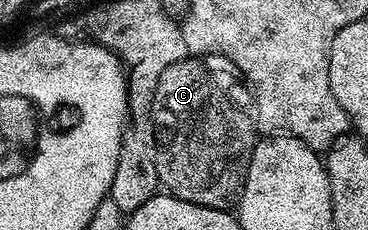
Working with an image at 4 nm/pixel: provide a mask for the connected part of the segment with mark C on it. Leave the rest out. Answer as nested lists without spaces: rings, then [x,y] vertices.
[[[189,57],[178,61],[174,65],[170,65],[162,72],[161,75],[156,76],[154,86],[156,92],[152,95],[152,131],[156,134],[156,151],[151,152],[152,160],[156,162],[156,172],[160,178],[163,190],[170,195],[176,195],[182,201],[190,201],[194,205],[202,205],[210,209],[218,209],[219,211],[232,211],[233,208],[239,204],[240,194],[244,192],[244,182],[246,181],[246,173],[250,165],[250,157],[252,150],[256,148],[258,142],[258,132],[254,126],[253,120],[248,119],[215,87],[214,84],[208,80],[208,71],[203,67],[201,60],[196,57]]]

